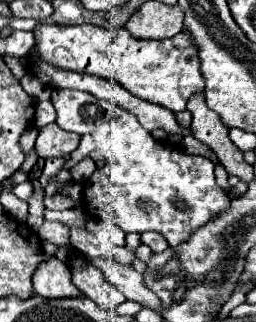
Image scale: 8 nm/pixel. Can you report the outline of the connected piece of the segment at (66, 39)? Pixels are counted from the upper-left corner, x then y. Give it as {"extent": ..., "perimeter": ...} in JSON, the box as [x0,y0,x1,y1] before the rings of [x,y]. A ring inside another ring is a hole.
{"extent":[33,25,205,113],"perimeter":[[[41,25],[33,33],[37,39],[37,53],[47,63],[77,73],[107,77],[125,87],[129,93],[135,93],[135,97],[147,99],[173,113],[185,111],[187,101],[195,93],[205,93],[205,79],[199,69],[201,63],[197,47],[187,31],[159,41],[135,39],[123,27],[109,31],[97,25]]]}

